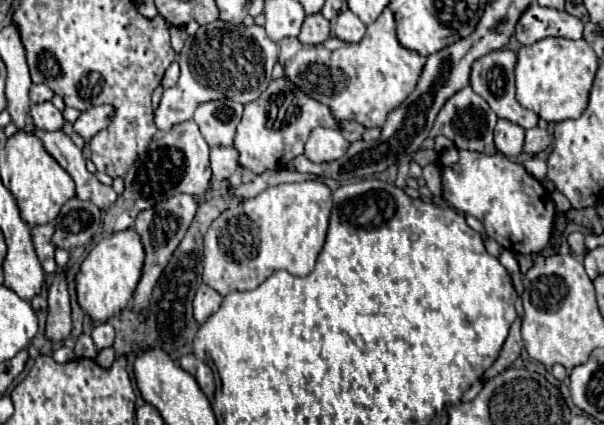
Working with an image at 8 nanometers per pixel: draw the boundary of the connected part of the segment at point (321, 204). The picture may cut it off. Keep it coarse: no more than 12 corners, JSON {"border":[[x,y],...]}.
{"border":[[278,184],[224,210],[202,280],[226,296],[310,274],[330,194]]}

